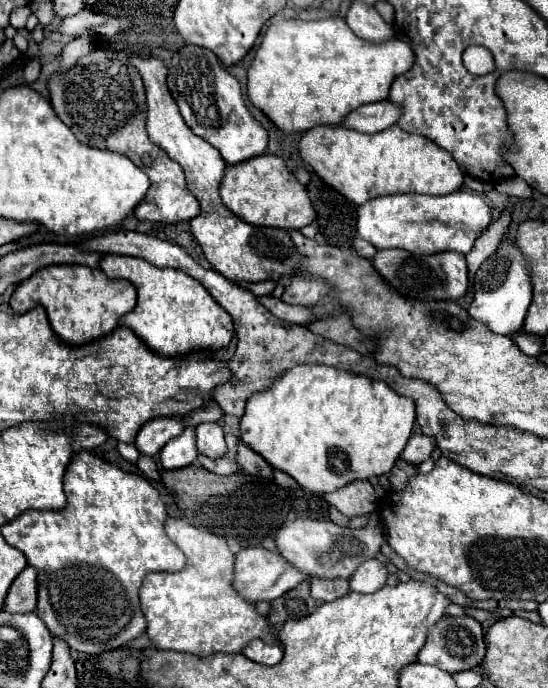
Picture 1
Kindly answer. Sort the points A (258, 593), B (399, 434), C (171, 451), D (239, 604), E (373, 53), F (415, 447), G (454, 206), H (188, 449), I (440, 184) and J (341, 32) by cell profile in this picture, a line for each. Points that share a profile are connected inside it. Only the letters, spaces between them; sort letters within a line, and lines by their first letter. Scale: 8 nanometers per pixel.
A
B
C H
D
E J
F
G
I

